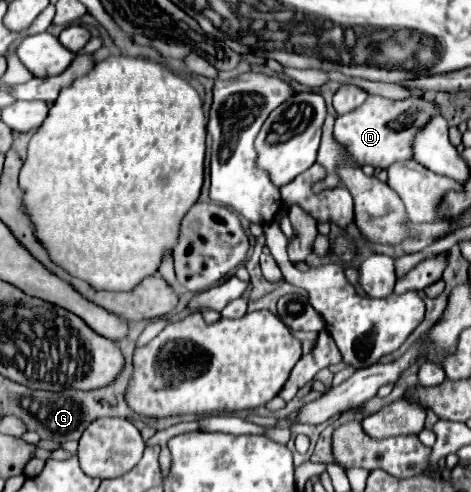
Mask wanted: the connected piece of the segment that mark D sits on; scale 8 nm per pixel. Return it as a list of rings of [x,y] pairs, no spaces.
[[[368,95],[360,109],[352,113],[338,115],[334,125],[334,139],[340,141],[360,165],[372,165],[378,169],[388,169],[396,161],[410,161],[412,157],[412,139],[424,129],[424,125],[440,113],[440,105],[428,101],[426,97],[406,97],[402,101],[386,99],[382,95]]]

